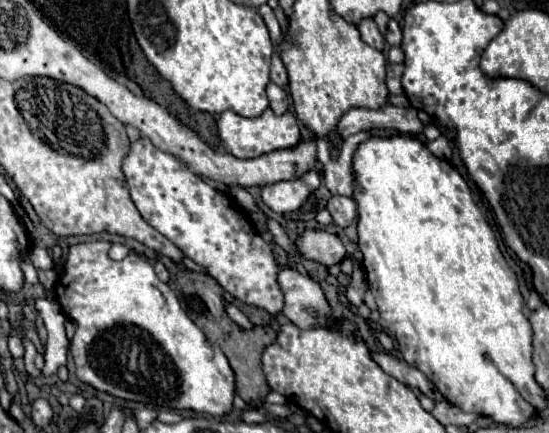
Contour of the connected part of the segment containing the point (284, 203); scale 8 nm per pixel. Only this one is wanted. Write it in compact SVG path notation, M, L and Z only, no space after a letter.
M311 170L299 179L279 181L279 183L263 187L261 197L263 197L263 203L271 211L289 213L289 211L299 209L309 197L309 193L319 187L319 183L321 183L321 174Z

